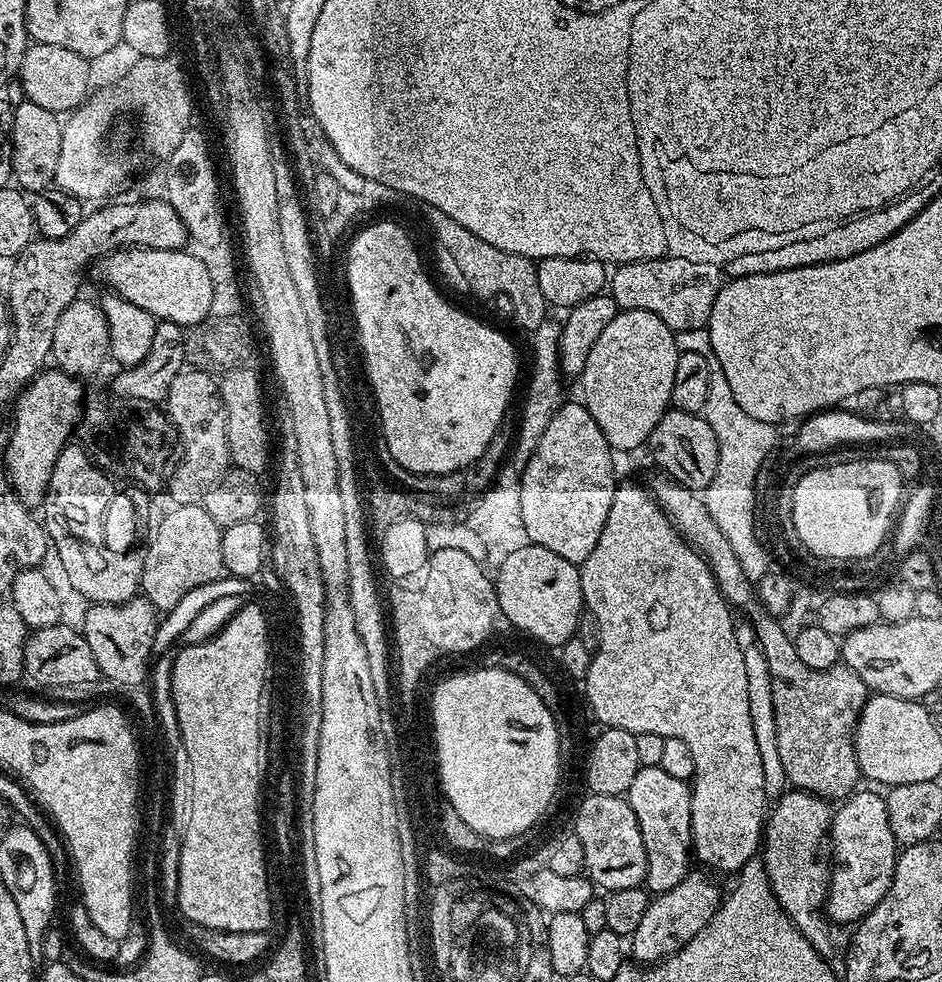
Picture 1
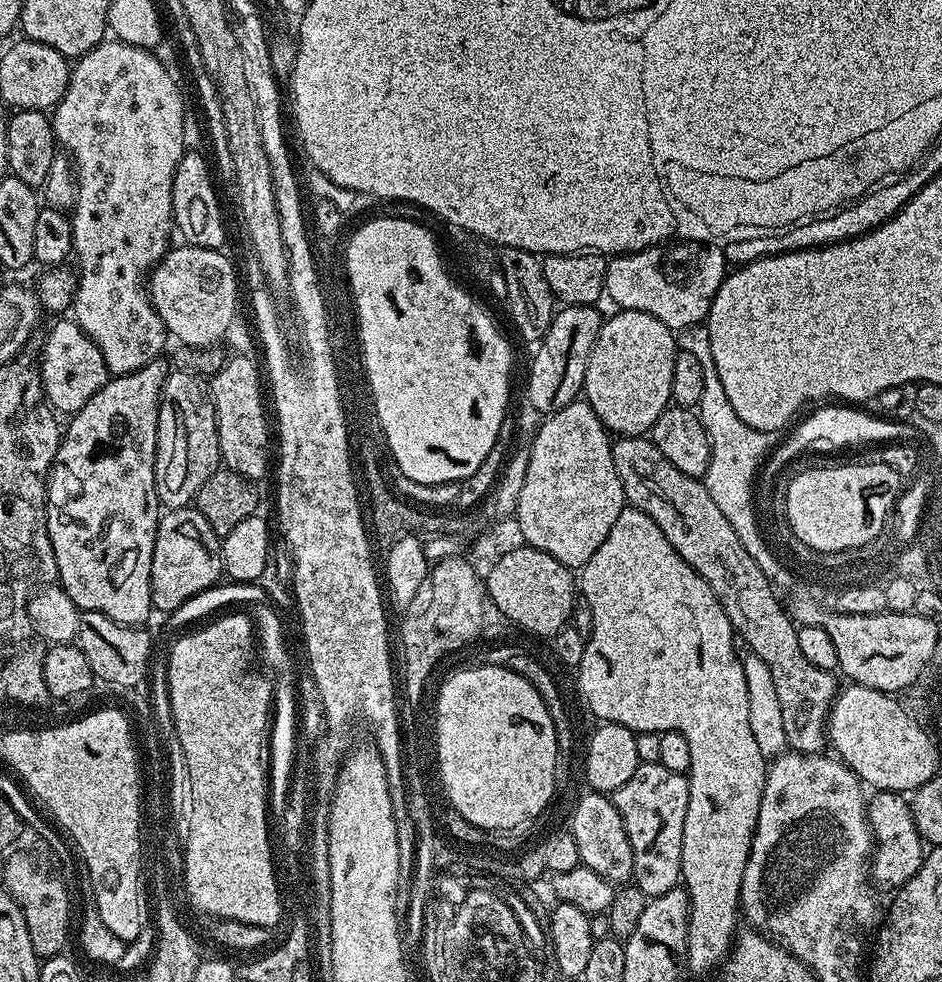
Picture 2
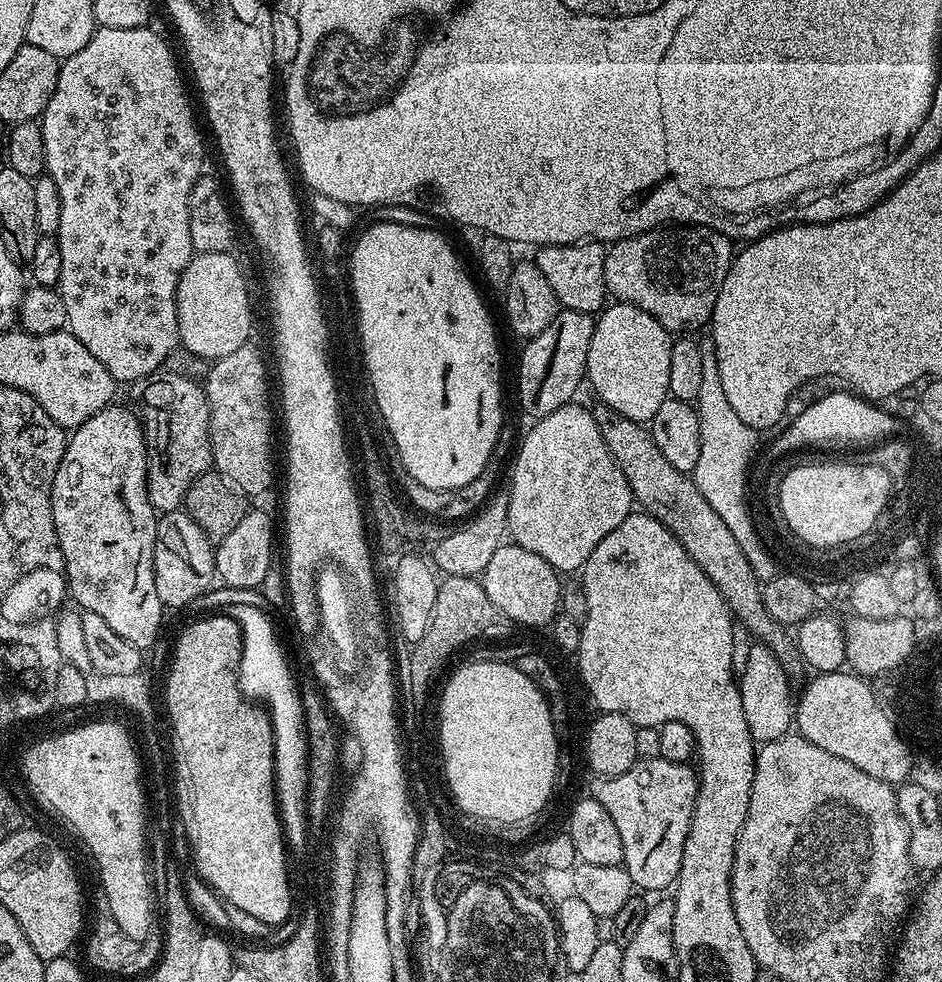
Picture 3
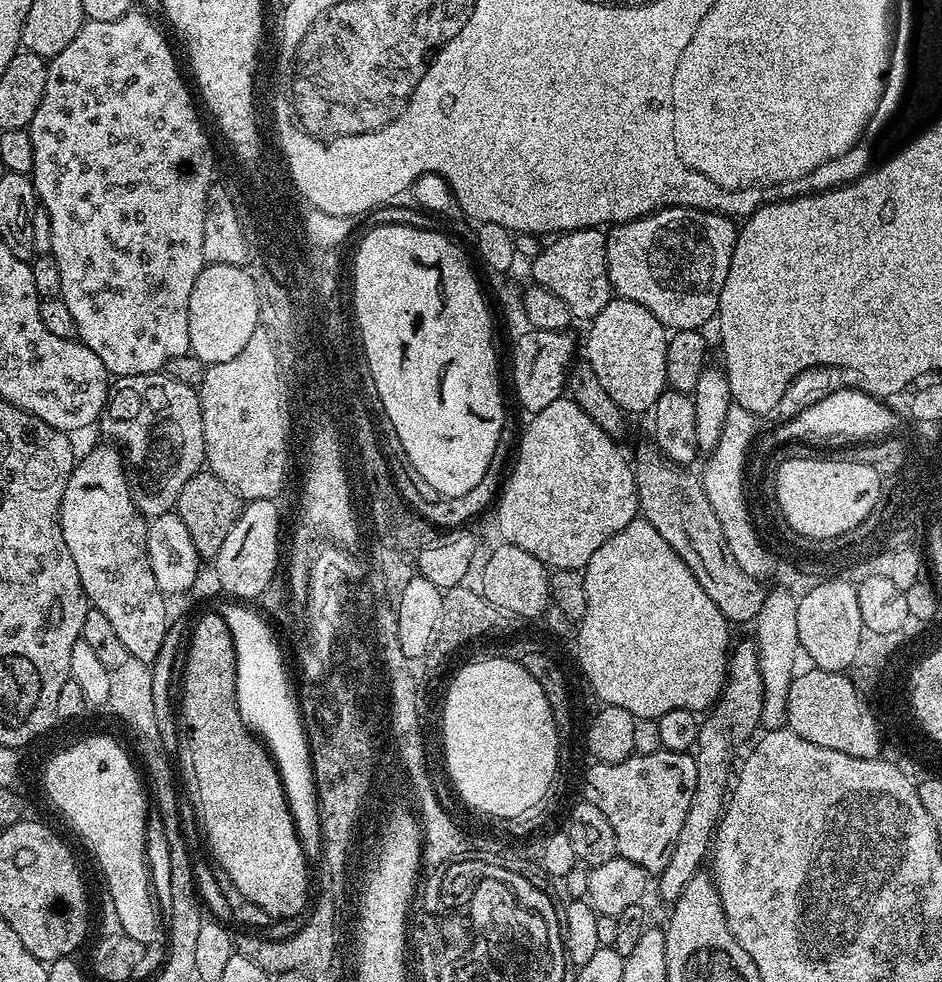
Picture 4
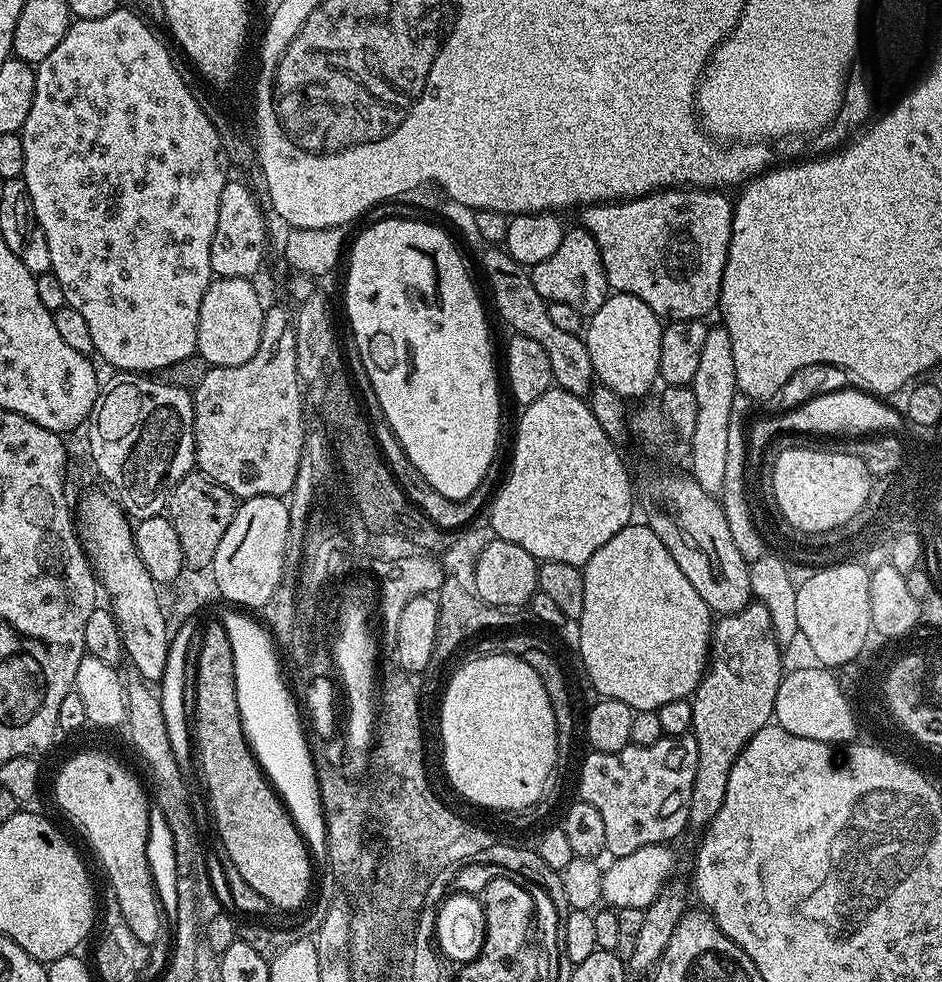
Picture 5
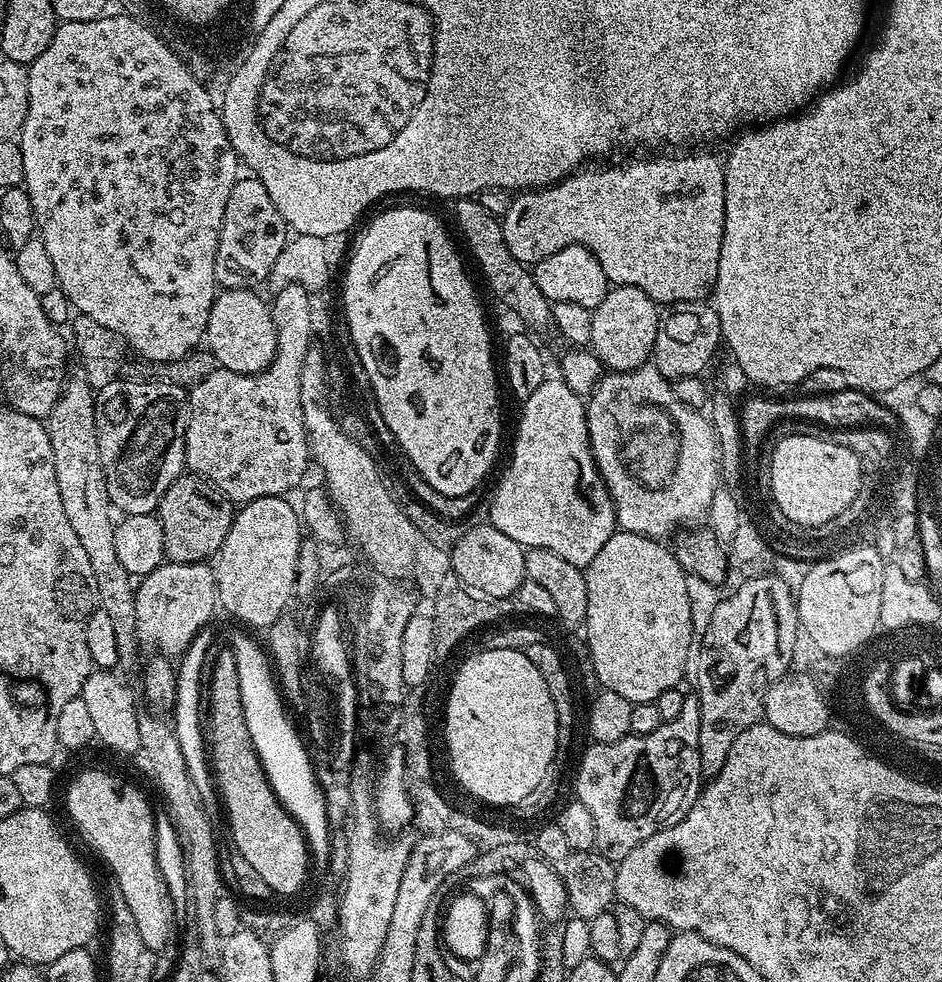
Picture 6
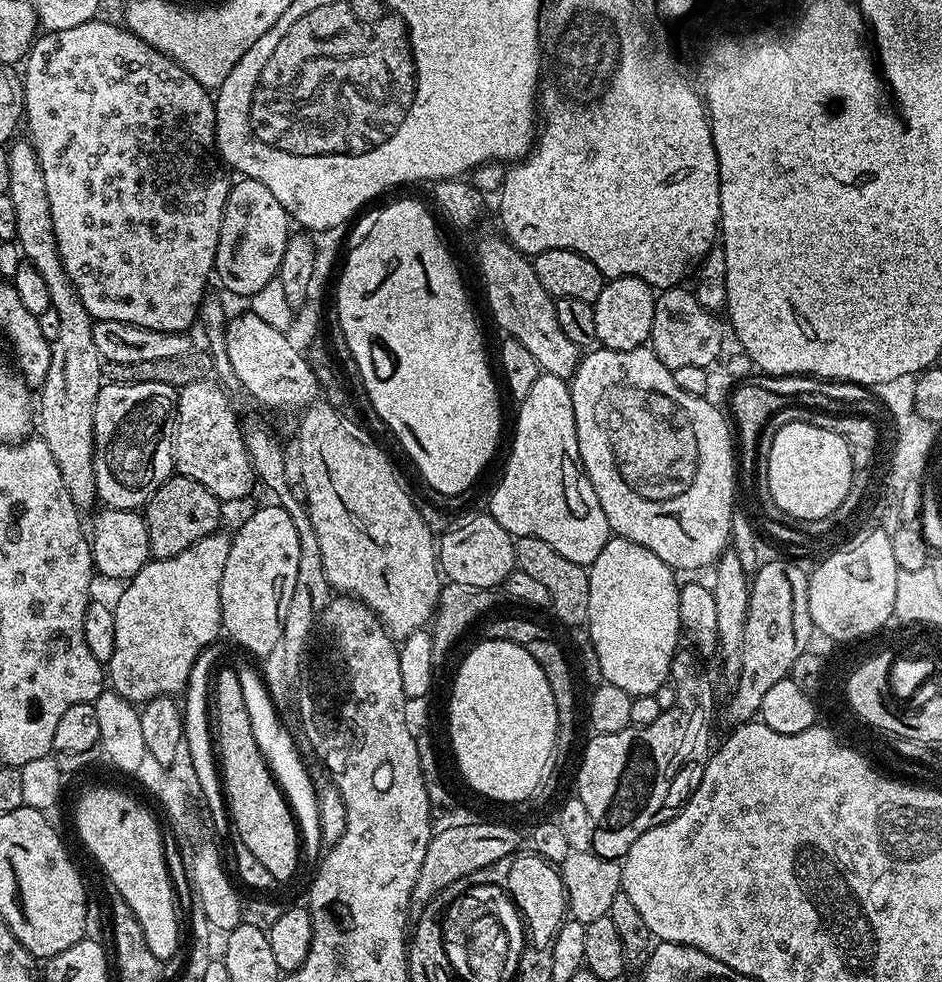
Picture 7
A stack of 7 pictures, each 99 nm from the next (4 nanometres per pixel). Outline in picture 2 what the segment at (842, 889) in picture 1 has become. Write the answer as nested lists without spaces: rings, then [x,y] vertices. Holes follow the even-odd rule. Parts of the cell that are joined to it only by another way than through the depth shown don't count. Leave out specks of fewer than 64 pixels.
[[[877,791],[873,796],[876,797],[868,800],[868,825],[871,826],[874,837],[870,876],[877,889],[899,890],[923,866],[926,844],[916,829],[911,803],[901,793]]]

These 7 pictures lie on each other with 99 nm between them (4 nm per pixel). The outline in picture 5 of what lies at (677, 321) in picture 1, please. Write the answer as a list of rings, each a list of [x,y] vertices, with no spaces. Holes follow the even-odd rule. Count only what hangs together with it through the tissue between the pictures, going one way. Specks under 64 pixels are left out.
[[[677,186],[639,196],[637,200],[587,205],[583,209],[582,226],[598,242],[609,289],[642,298],[642,302],[646,302],[656,316],[668,322],[704,320],[711,312],[715,313],[720,303],[734,207],[733,201],[727,200],[724,195],[720,190]]]

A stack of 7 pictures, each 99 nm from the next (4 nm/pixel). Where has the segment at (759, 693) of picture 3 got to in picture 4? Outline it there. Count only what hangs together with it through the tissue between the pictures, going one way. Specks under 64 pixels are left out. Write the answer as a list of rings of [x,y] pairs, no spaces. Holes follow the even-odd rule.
[[[776,588],[767,593],[762,602],[761,612],[754,619],[756,633],[756,653],[758,654],[758,670],[762,674],[762,718],[761,725],[765,729],[785,727],[788,719],[786,702],[790,694],[792,677],[797,671],[796,652],[801,651],[798,638],[797,597],[791,596],[784,588]],[[796,668],[796,669],[795,669]]]

